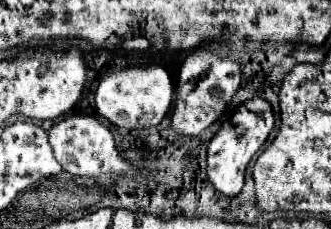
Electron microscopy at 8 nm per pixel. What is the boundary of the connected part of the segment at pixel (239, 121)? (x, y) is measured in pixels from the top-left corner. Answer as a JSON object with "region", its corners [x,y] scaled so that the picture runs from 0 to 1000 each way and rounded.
{"region":[[[758,428],[722,454],[692,515],[668,541],[656,585],[637,603],[625,638],[625,769],[644,812],[680,856],[716,856],[734,821],[734,769],[764,672],[801,629],[813,576],[831,550],[825,472],[801,428]]]}

